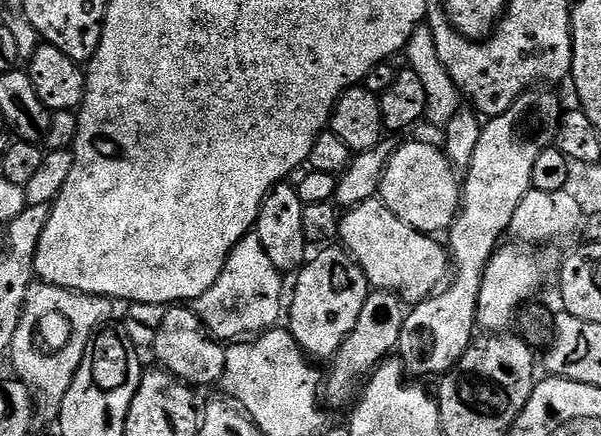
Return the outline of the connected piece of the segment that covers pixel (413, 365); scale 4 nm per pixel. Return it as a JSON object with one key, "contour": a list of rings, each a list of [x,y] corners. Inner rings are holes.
{"contour":[[[534,86],[529,89],[529,91],[523,93],[519,99],[513,103],[503,114],[492,117],[482,127],[481,137],[479,138],[479,146],[475,149],[475,158],[471,158],[471,166],[467,170],[467,175],[469,177],[464,177],[463,180],[463,199],[461,201],[461,211],[457,214],[457,219],[453,221],[453,227],[448,229],[447,237],[447,247],[451,257],[451,264],[455,271],[452,273],[451,279],[442,287],[440,290],[433,293],[432,296],[427,300],[422,300],[419,304],[414,304],[408,309],[405,321],[403,322],[403,334],[399,334],[399,342],[397,343],[397,352],[399,353],[399,359],[402,365],[407,366],[408,371],[412,373],[414,377],[417,376],[434,376],[434,378],[440,377],[446,372],[450,372],[455,365],[459,362],[459,358],[463,358],[463,354],[467,351],[474,339],[475,333],[473,333],[473,328],[478,327],[477,323],[477,299],[479,298],[479,290],[481,289],[481,283],[483,282],[483,274],[487,270],[489,265],[489,260],[493,257],[494,252],[497,251],[499,245],[502,243],[501,235],[508,233],[513,226],[513,219],[515,214],[521,208],[521,203],[523,198],[528,192],[533,188],[533,179],[531,178],[531,170],[535,170],[535,162],[539,158],[539,154],[544,148],[554,147],[557,131],[561,125],[561,113],[563,111],[563,105],[561,105],[561,100],[552,92],[552,87],[549,86]]]}

